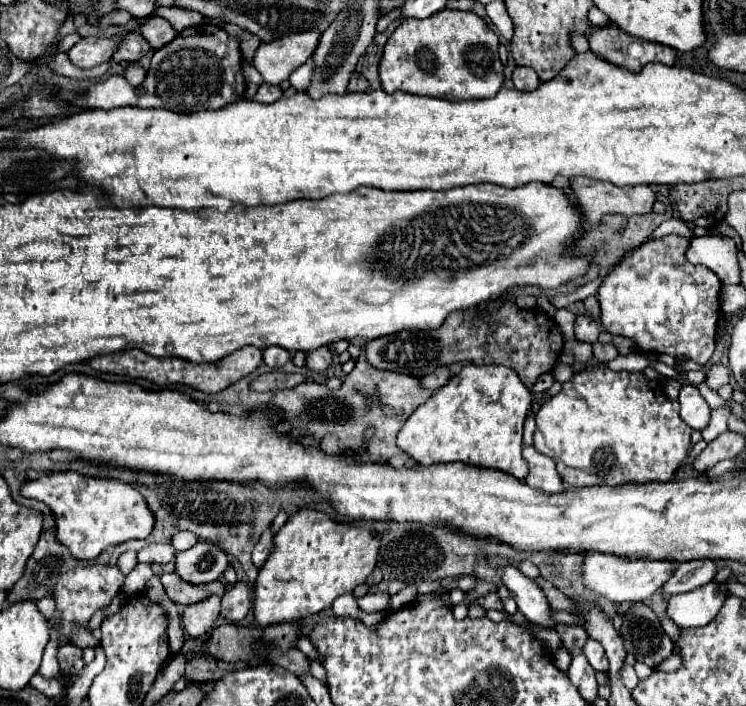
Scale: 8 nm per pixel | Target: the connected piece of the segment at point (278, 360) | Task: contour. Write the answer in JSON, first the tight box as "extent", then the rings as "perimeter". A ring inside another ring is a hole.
{"extent":[264,347,290,369],"perimeter":[[[268,347],[264,349],[264,363],[272,369],[280,369],[290,361],[290,351],[282,347]]]}

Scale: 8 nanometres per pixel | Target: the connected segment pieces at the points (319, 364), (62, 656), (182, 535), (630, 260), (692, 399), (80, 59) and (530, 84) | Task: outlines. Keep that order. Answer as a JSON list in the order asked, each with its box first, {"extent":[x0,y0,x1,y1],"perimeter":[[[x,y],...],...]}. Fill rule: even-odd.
[{"extent":[306,347,332,373],"perimeter":[[[328,347],[314,349],[312,353],[306,355],[306,367],[312,373],[324,373],[324,371],[328,371],[330,365],[332,365],[332,353]]]},{"extent":[58,645,82,673],"perimeter":[[[62,645],[58,651],[58,661],[66,673],[78,673],[82,669],[82,651],[72,645]]]},{"extent":[170,531,198,551],"perimeter":[[[178,531],[178,533],[170,539],[170,543],[176,547],[176,551],[186,551],[186,549],[190,549],[196,541],[198,541],[198,537],[196,537],[192,531]]]},{"extent":[598,235,720,365],"perimeter":[[[670,235],[664,239],[642,243],[640,247],[626,253],[614,269],[606,275],[598,289],[598,303],[602,309],[600,321],[602,327],[610,335],[622,335],[634,341],[636,351],[656,355],[668,353],[676,359],[694,359],[696,363],[704,365],[714,353],[714,337],[716,337],[716,323],[720,315],[720,279],[716,273],[702,265],[692,265],[686,261],[684,251],[688,247],[688,239],[680,235]]]},{"extent":[680,385,710,429],"perimeter":[[[684,385],[680,389],[680,417],[692,427],[692,429],[704,429],[710,419],[710,407],[700,395],[700,391],[694,385]]]},{"extent":[68,37,120,69],"perimeter":[[[96,37],[80,39],[68,51],[68,57],[76,67],[90,69],[90,67],[96,67],[100,63],[106,63],[112,57],[118,43],[120,43],[120,39],[96,39]]]},{"extent":[512,67,540,91],"perimeter":[[[516,67],[512,73],[512,83],[518,91],[532,91],[538,87],[540,79],[532,67]]]}]

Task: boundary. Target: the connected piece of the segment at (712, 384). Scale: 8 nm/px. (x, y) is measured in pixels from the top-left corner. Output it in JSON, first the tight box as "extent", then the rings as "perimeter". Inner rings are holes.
{"extent":[706,365,730,393],"perimeter":[[[712,365],[708,371],[706,371],[706,385],[718,393],[720,387],[728,385],[730,383],[730,369],[726,365]]]}

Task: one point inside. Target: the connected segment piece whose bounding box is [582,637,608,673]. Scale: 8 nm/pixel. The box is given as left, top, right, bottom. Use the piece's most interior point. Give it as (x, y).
(594, 653)

